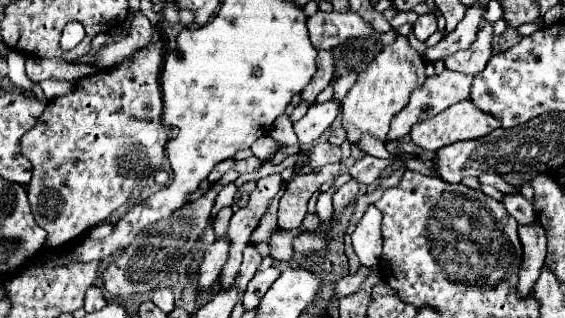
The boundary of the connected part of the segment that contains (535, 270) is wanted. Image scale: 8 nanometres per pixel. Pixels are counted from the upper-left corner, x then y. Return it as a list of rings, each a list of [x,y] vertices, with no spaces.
[[[534,220],[532,224],[520,226],[518,236],[524,246],[524,262],[522,262],[518,292],[522,296],[528,296],[540,276],[540,268],[546,258],[546,232],[544,226],[538,220]]]

